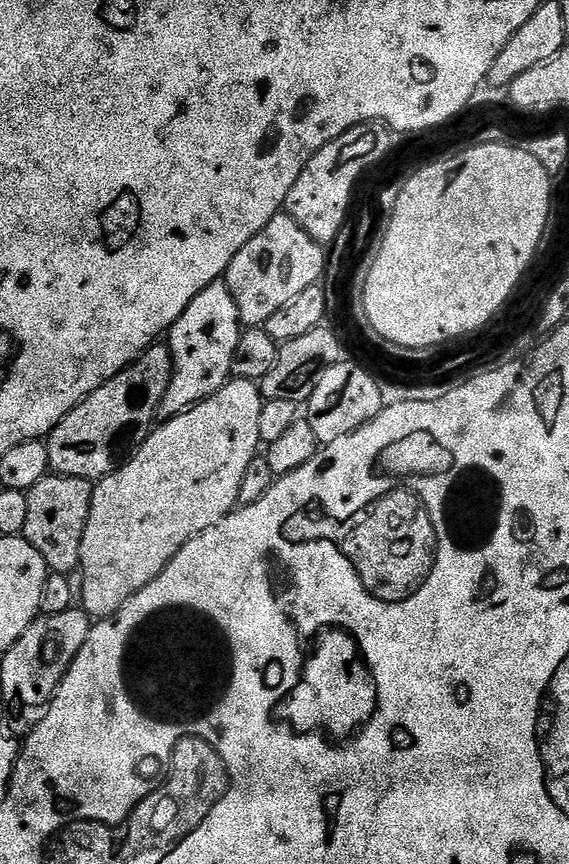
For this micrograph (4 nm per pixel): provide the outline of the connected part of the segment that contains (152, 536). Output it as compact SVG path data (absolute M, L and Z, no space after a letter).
M229 379L210 398L182 414L165 419L161 428L153 427L145 435L149 436L145 438L144 445L124 465L121 463L93 487L90 518L86 522L86 534L82 534L78 569L79 575L84 575L80 584L78 580L78 596L89 617L115 617L130 597L138 594L142 586L150 586L150 582L166 570L186 542L222 522L222 518L229 516L237 507L242 478L262 448L258 418L264 402L259 383Z

